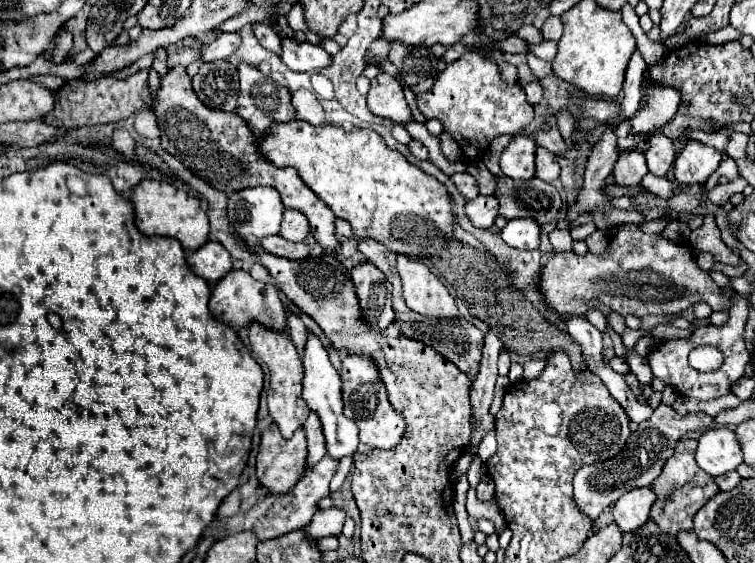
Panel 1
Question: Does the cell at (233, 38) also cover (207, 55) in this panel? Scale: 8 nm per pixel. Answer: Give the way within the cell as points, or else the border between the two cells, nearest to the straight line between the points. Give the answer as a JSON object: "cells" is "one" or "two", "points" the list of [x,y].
{"cells":"one","points":[[225,42]]}

